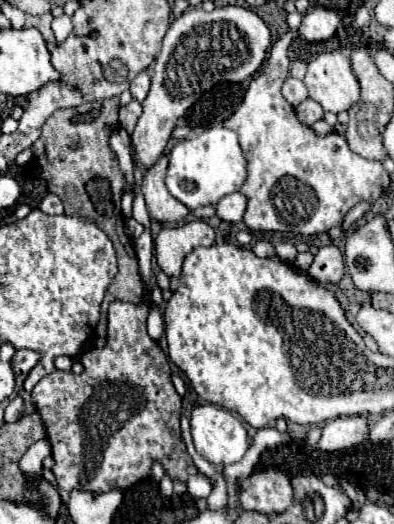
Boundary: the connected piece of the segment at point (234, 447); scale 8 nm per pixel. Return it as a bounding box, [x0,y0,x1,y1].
[191,403,249,467]

